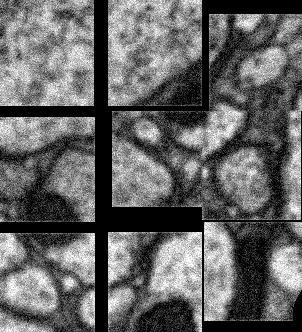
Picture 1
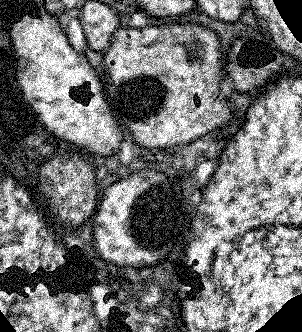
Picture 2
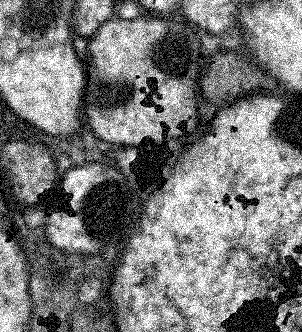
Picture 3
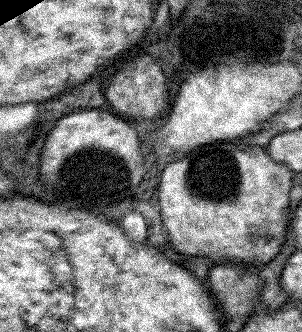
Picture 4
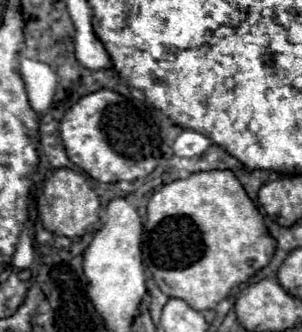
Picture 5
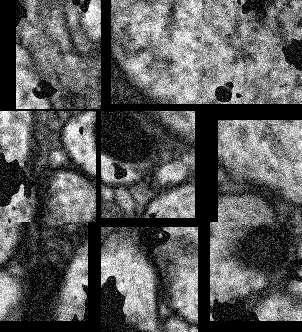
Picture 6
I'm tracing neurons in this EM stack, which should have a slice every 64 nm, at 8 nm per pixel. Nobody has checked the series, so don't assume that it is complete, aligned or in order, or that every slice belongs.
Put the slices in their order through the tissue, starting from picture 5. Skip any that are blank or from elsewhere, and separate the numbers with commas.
5, 4, 2, 3, 6, 1

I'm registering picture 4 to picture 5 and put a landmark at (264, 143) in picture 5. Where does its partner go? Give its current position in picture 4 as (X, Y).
(170, 293)

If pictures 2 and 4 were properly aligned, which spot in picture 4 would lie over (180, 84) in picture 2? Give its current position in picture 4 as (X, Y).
(221, 214)

